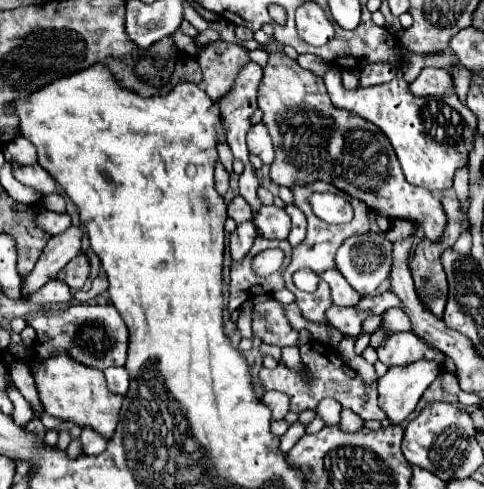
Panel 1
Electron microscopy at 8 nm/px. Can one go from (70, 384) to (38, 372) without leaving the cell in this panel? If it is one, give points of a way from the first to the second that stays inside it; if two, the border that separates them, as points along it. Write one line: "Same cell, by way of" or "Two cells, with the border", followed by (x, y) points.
Same cell, by way of (53, 385)

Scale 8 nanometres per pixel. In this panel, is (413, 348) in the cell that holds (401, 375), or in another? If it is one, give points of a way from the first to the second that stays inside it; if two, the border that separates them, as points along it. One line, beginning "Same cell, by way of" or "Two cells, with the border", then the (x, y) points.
Two cells, with the border (388, 368), (399, 365), (406, 365), (412, 363), (413, 361), (418, 361), (421, 358), (435, 360), (436, 362), (439, 362), (442, 365)

